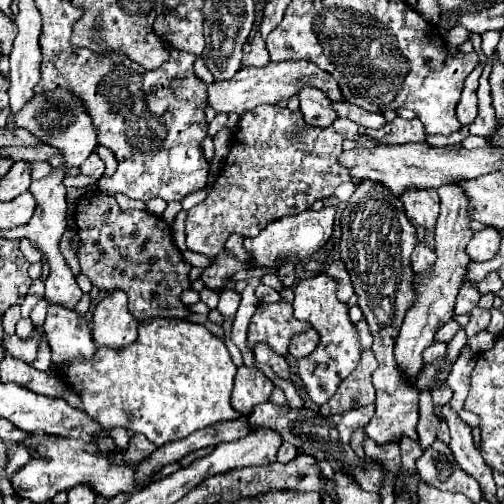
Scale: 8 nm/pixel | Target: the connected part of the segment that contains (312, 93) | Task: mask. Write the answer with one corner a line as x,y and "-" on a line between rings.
305,86
297,92
299,104
301,104
301,112
305,116
305,122
311,126
331,126
337,118
337,114
331,108
331,100
325,96
325,92

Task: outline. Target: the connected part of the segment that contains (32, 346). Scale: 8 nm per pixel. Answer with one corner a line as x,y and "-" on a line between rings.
33,328
31,332
33,336
29,336
27,340
21,340
17,334
13,336
5,336
3,340
3,346
7,350
7,354
11,354
13,358
19,358
23,362
33,362
35,360
35,354
37,354
37,348
39,348
39,340
43,338
43,332
39,328

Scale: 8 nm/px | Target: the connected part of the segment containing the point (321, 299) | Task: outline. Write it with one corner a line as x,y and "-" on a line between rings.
317,274
313,278
301,280
295,288
295,316
297,320
309,322
321,336
319,346
313,354
297,360
299,366
299,378
303,380
309,398
315,404
325,404
339,388
341,380
347,378
361,360
361,344
359,344
359,332
355,324
349,320
349,306
337,298
337,282
329,274

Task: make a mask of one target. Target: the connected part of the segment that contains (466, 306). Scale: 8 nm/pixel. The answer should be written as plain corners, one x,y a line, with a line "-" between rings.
465,284
465,286
459,290
457,302
455,302
455,314
467,314
467,312
471,312
471,310
477,306
480,298
481,294
476,284

